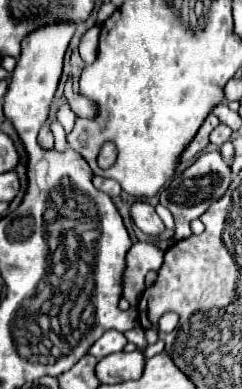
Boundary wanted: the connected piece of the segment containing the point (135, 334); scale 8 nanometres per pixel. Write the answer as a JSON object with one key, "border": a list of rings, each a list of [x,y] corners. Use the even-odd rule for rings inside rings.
{"border":[[[136,326],[136,328],[128,330],[124,336],[126,336],[130,342],[134,342],[136,346],[140,346],[142,350],[148,346],[148,342],[146,342],[146,336],[144,336],[144,330],[142,330],[140,326]]]}

